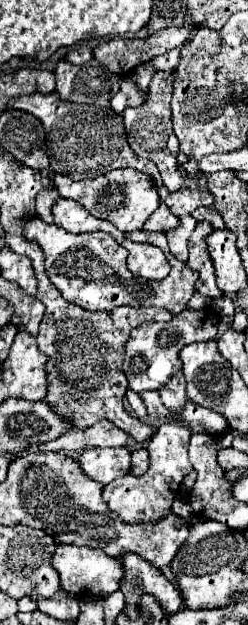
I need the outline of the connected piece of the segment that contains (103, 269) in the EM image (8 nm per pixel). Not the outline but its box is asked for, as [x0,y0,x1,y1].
[24,219,198,315]

